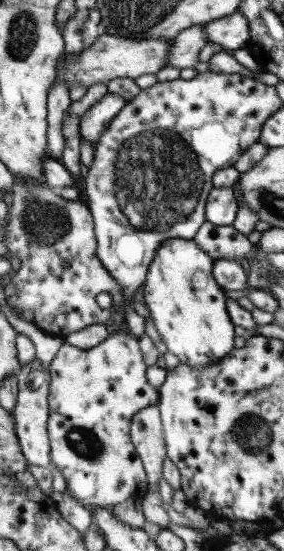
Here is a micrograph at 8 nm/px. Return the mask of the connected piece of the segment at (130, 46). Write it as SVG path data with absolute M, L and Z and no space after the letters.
M102 33L101 37L82 54L74 56L74 54L65 54L58 62L58 79L64 79L70 85L76 84L90 88L90 86L98 83L112 82L112 79L127 78L132 81L138 76L144 74L158 74L168 65L170 60L170 52L174 46L174 39L168 37L148 38L134 40L123 36L114 36L108 33Z

